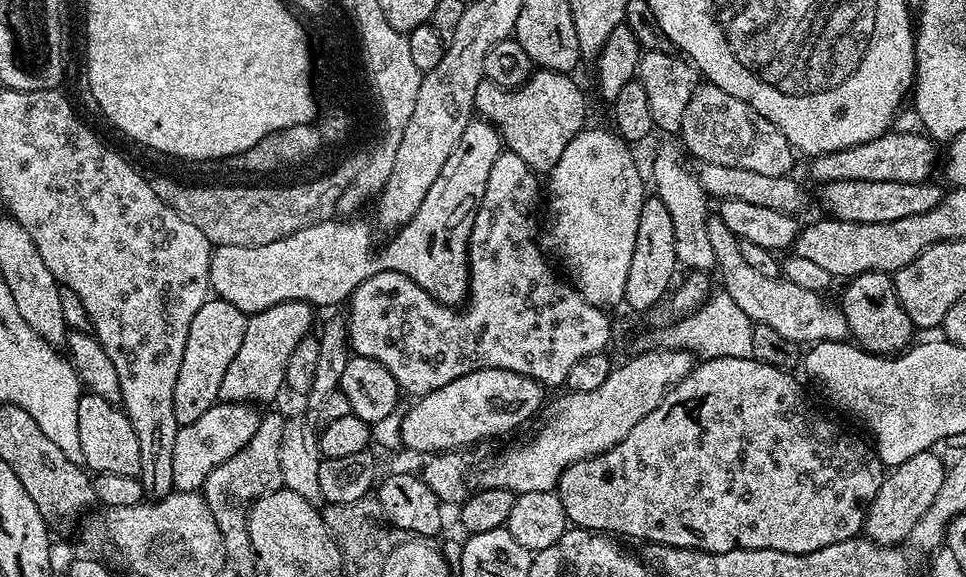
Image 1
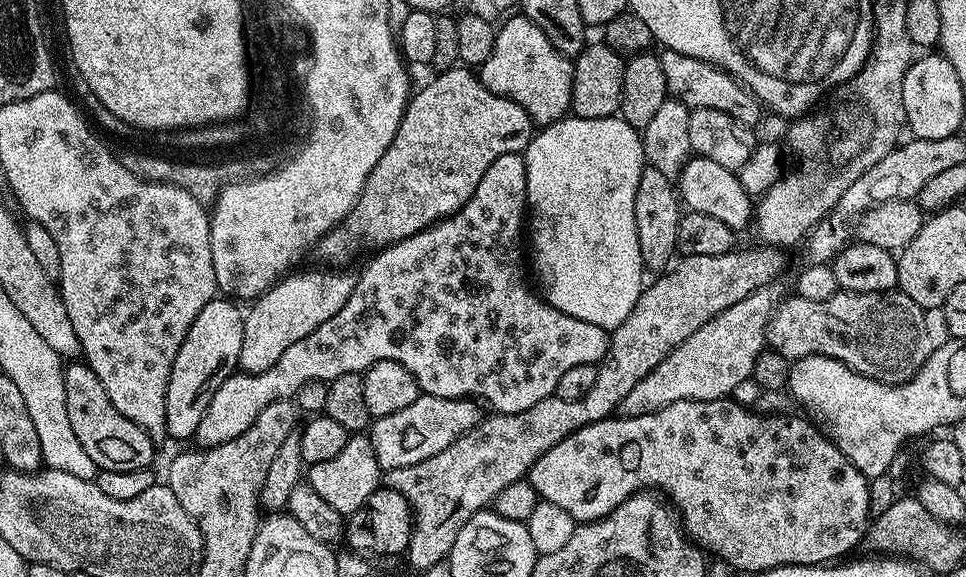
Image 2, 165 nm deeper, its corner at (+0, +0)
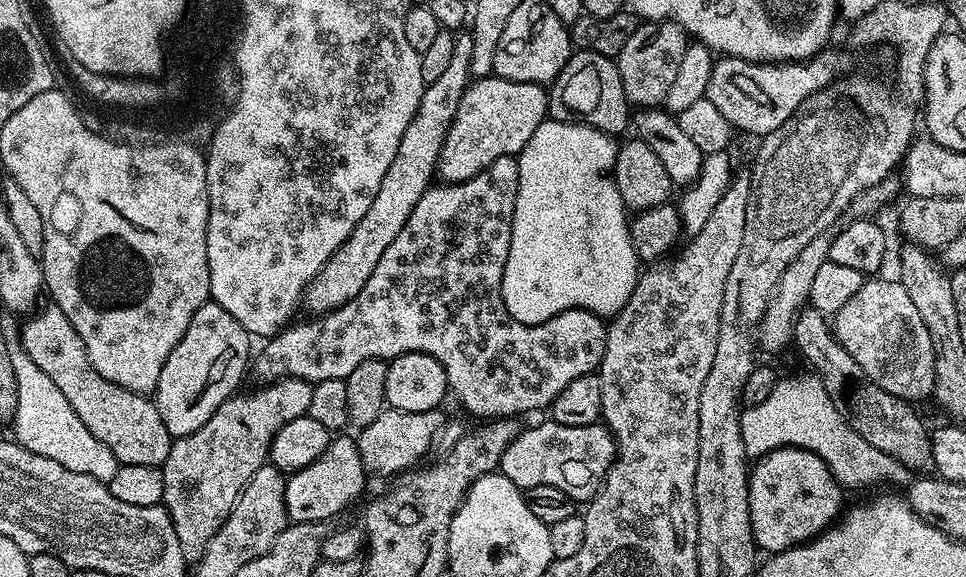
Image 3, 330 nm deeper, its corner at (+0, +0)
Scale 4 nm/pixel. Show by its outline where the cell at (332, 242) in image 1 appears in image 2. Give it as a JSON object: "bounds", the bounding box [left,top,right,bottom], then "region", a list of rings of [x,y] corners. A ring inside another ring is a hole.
{"bounds":[314,66,534,266],"region":[[[464,66],[448,68],[444,72],[436,72],[433,80],[425,88],[411,93],[404,111],[402,122],[398,126],[398,134],[394,142],[378,158],[378,166],[370,170],[370,178],[366,178],[366,186],[358,198],[356,205],[348,211],[348,215],[336,227],[320,237],[314,245],[325,265],[340,266],[365,244],[371,250],[379,250],[396,244],[399,240],[410,238],[424,228],[430,228],[440,220],[454,215],[466,202],[470,202],[470,194],[478,190],[478,182],[482,182],[482,174],[494,166],[494,162],[502,154],[520,154],[528,147],[534,135],[532,120],[518,106],[518,102],[510,102],[510,98],[502,98],[480,81],[475,71]]]}

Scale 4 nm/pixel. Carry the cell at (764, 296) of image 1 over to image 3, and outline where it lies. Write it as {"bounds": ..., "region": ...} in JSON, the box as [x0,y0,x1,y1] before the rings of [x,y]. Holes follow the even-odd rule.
{"bounds":[836,278,936,402],"region":[[[880,278],[865,279],[858,294],[854,294],[854,298],[850,298],[850,302],[846,302],[846,306],[842,306],[842,310],[836,312],[836,341],[850,354],[850,358],[854,358],[854,362],[858,362],[858,366],[862,366],[862,370],[866,370],[866,378],[882,386],[882,390],[909,402],[924,400],[927,396],[929,399],[936,391],[934,346],[930,342],[930,330],[926,330],[926,325],[922,322],[910,294],[906,294],[906,286],[902,286],[899,279],[876,279]]]}

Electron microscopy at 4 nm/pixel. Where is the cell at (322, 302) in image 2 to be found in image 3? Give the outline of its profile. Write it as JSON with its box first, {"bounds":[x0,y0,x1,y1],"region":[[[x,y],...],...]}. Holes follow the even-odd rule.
{"bounds":[302,35,471,313],"region":[[[457,35],[454,55],[450,57],[448,69],[433,84],[425,87],[422,102],[418,102],[418,110],[414,110],[414,118],[410,118],[410,126],[406,126],[406,134],[402,134],[402,142],[398,142],[398,154],[394,154],[394,162],[390,162],[390,170],[386,170],[386,178],[382,178],[382,186],[378,186],[378,194],[374,194],[370,210],[362,214],[362,222],[354,226],[350,238],[342,242],[342,246],[326,262],[326,266],[322,266],[318,275],[308,283],[302,304],[305,309],[308,307],[312,311],[309,313],[332,312],[338,306],[350,302],[350,298],[354,298],[354,294],[358,294],[358,290],[366,286],[370,274],[374,274],[374,266],[378,266],[382,254],[386,254],[386,246],[390,246],[390,242],[398,238],[402,226],[406,226],[406,218],[410,218],[414,206],[418,206],[418,202],[433,183],[437,173],[436,164],[448,137],[450,122],[454,122],[458,102],[462,102],[464,89],[470,83],[471,53],[471,35]]]}

